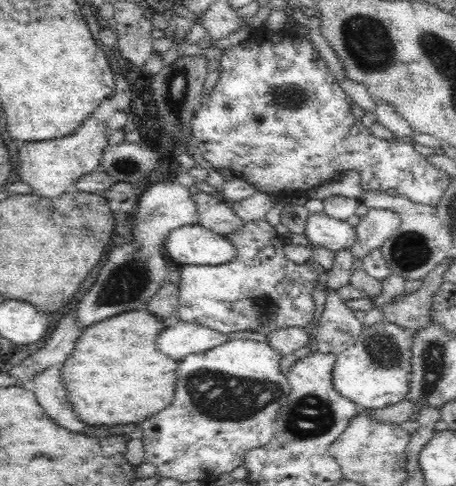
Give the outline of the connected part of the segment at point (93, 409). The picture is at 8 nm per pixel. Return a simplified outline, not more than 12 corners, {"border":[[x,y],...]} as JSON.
{"border":[[147,310],[84,329],[61,365],[92,426],[140,424],[172,403],[178,361]]}

